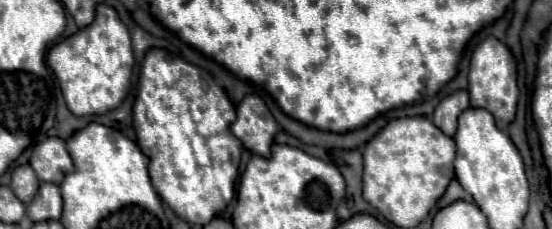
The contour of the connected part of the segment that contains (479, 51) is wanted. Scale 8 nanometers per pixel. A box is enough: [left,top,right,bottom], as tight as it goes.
[469,36,519,130]

